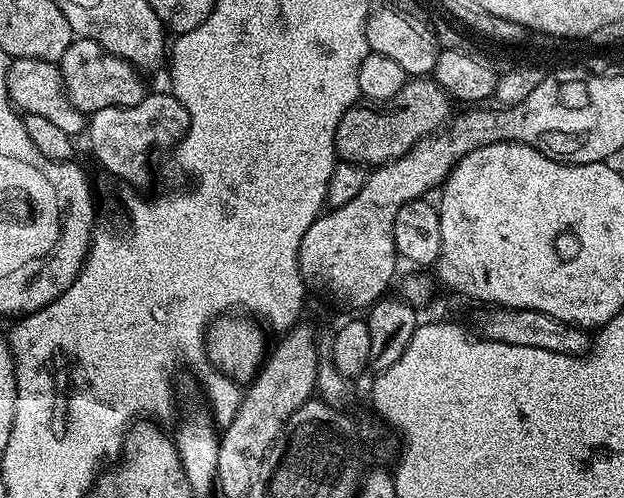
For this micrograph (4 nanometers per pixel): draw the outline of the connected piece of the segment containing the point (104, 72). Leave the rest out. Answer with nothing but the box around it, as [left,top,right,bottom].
[57,38,149,114]

